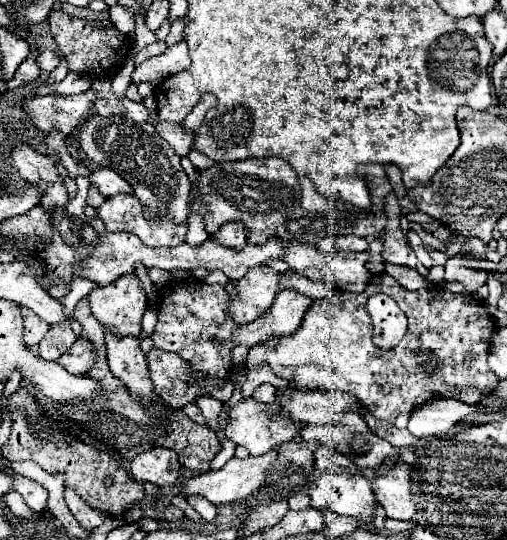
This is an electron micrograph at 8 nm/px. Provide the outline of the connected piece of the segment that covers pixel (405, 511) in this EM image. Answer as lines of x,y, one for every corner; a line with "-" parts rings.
396,462
396,466
388,474
372,480
376,500
386,510
388,518
412,522
412,518
416,516
418,508
412,500
412,472
414,468
410,464

